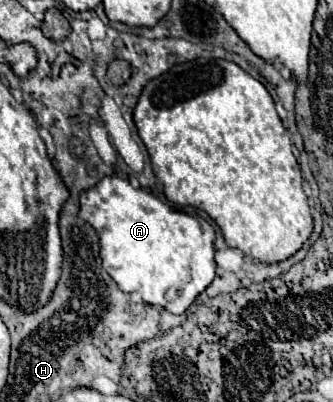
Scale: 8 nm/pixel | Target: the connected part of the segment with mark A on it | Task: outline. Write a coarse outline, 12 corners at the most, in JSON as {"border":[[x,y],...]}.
{"border":[[128,179],[80,195],[124,293],[182,315],[216,233]]}

